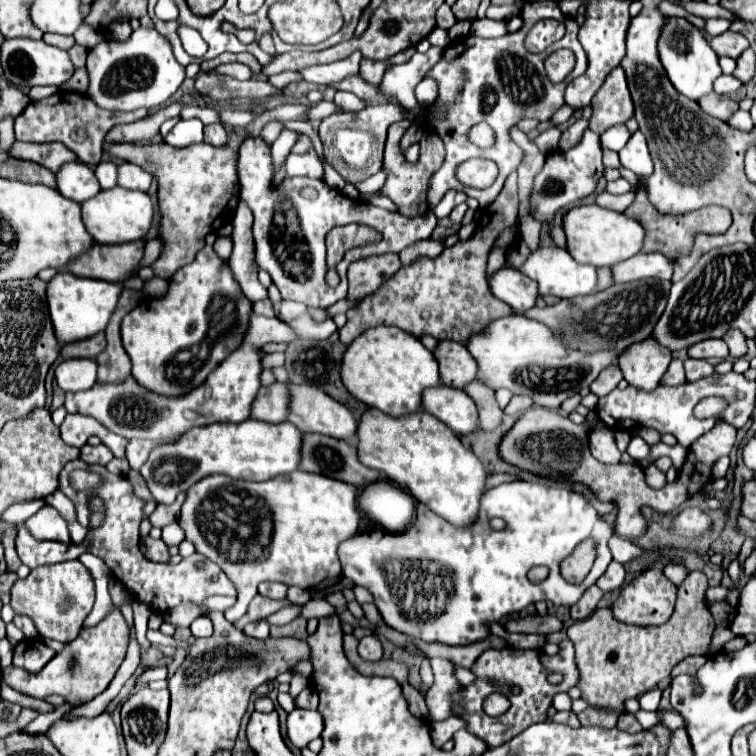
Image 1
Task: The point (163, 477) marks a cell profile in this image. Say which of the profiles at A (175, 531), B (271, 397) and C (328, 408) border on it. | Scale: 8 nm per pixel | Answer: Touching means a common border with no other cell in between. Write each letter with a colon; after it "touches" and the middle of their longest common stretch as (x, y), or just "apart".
A: apart
B: touches (267, 421)
C: touches (295, 425)

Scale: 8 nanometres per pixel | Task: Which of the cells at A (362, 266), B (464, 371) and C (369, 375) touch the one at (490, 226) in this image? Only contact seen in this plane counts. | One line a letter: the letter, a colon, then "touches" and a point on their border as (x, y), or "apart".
A: touches (381, 285)
B: touches (452, 341)
C: touches (386, 326)

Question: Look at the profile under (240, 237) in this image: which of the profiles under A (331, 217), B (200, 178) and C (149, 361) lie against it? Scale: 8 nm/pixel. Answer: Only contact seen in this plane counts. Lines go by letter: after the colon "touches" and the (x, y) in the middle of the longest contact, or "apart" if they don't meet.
A: touches (252, 230)
B: touches (234, 212)
C: touches (237, 283)

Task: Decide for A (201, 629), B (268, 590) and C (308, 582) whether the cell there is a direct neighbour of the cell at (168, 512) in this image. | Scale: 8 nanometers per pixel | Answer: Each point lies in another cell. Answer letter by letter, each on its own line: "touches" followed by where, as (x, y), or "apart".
A: apart
B: apart
C: touches (182, 505)

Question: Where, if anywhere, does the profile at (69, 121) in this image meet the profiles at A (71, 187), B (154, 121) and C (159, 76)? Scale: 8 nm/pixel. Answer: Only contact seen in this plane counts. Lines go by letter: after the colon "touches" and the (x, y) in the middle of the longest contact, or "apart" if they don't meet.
A: touches (86, 164)
B: touches (123, 123)
C: touches (115, 110)

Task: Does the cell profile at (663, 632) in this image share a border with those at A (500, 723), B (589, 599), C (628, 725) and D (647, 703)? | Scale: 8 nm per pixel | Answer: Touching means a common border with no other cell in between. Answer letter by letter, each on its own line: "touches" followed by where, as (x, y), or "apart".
A: touches (574, 660)
B: touches (587, 617)
C: touches (618, 718)
D: touches (647, 691)

